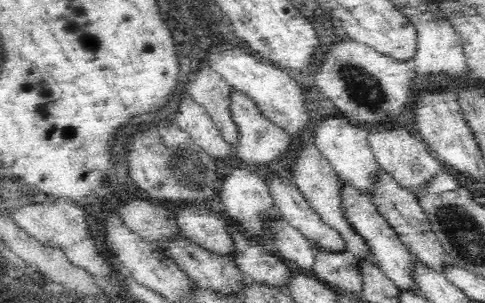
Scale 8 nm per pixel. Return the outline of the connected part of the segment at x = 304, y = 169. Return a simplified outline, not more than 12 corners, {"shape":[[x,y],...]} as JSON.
{"shape":[[313,141],[298,150],[291,182],[346,251],[379,268],[350,223],[343,183]]}

